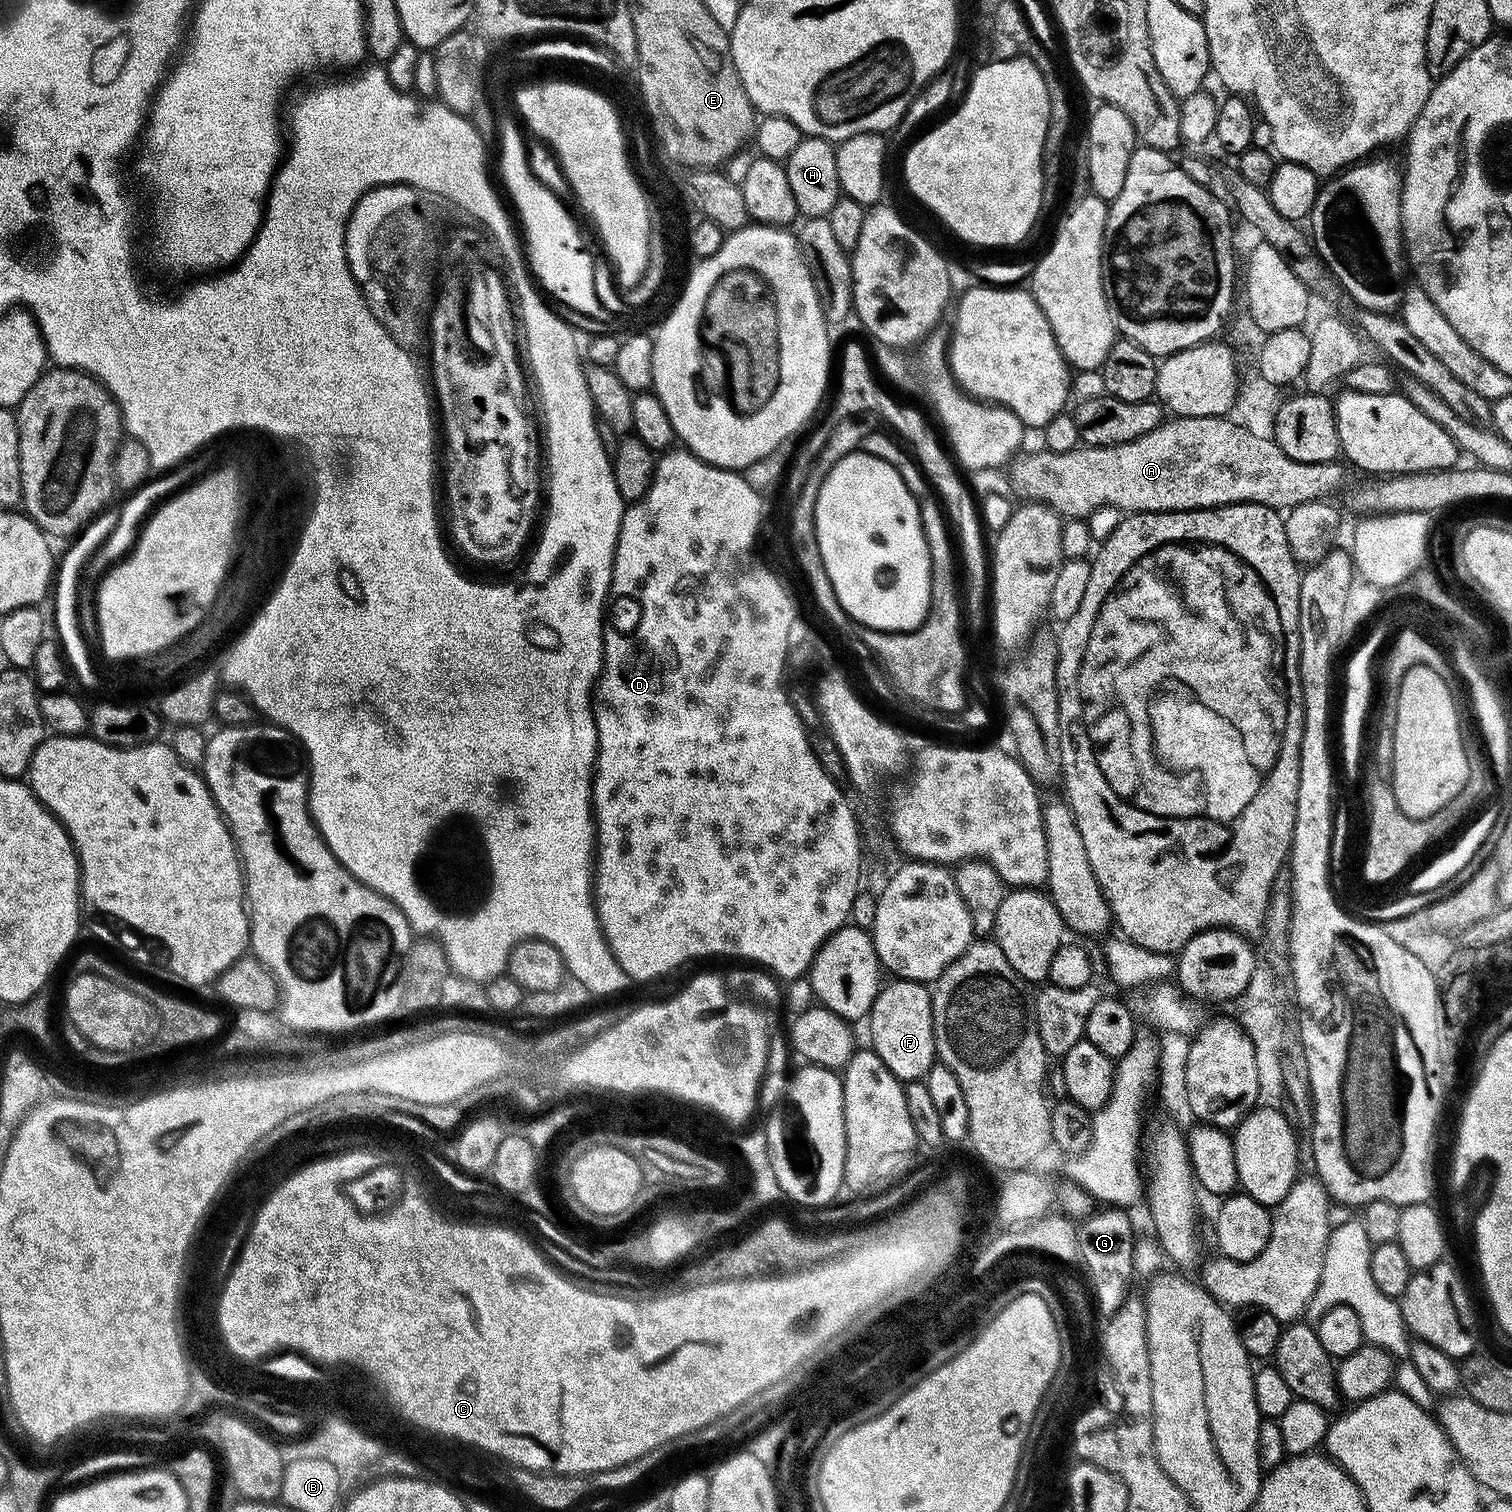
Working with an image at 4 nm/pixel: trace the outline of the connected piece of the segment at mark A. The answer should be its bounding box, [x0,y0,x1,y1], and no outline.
[1012,416,1344,519]

